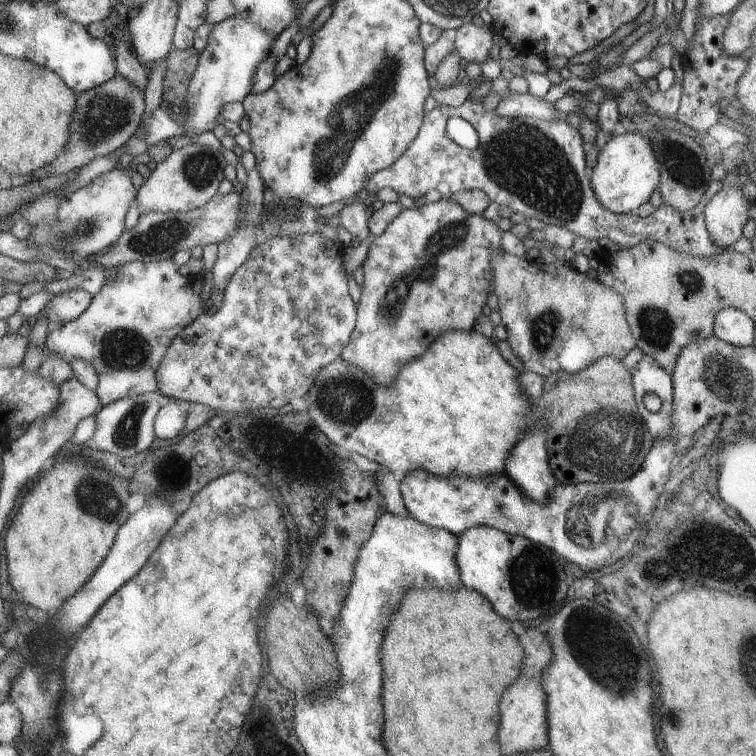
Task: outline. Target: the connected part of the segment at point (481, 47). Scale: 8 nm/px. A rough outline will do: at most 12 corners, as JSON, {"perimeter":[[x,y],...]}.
{"perimeter":[[462,24],[454,50],[466,62],[489,59],[492,29]]}

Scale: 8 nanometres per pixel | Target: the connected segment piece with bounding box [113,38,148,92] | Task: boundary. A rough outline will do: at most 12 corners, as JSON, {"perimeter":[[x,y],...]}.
{"perimeter":[[117,38],[116,74],[144,92],[148,79],[127,39]]}

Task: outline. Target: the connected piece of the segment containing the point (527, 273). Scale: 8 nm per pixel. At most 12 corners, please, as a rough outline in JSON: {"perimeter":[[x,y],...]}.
{"perimeter":[[495,252],[507,344],[541,377],[636,346],[624,297]]}

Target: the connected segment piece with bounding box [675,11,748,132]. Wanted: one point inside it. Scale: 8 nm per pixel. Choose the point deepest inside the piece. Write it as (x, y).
(708, 74)

